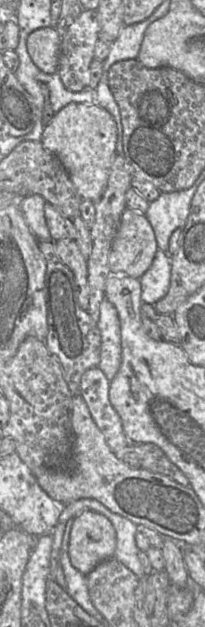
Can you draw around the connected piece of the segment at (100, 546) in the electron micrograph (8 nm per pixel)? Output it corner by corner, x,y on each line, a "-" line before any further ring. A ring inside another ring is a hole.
84,511
73,519
69,540
72,566
87,576
101,562
114,558
116,532
102,514

